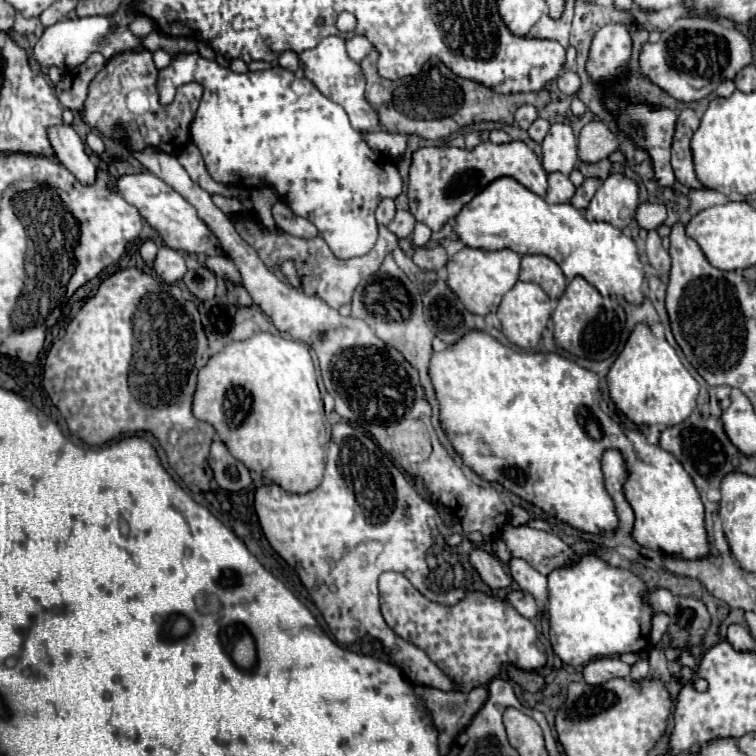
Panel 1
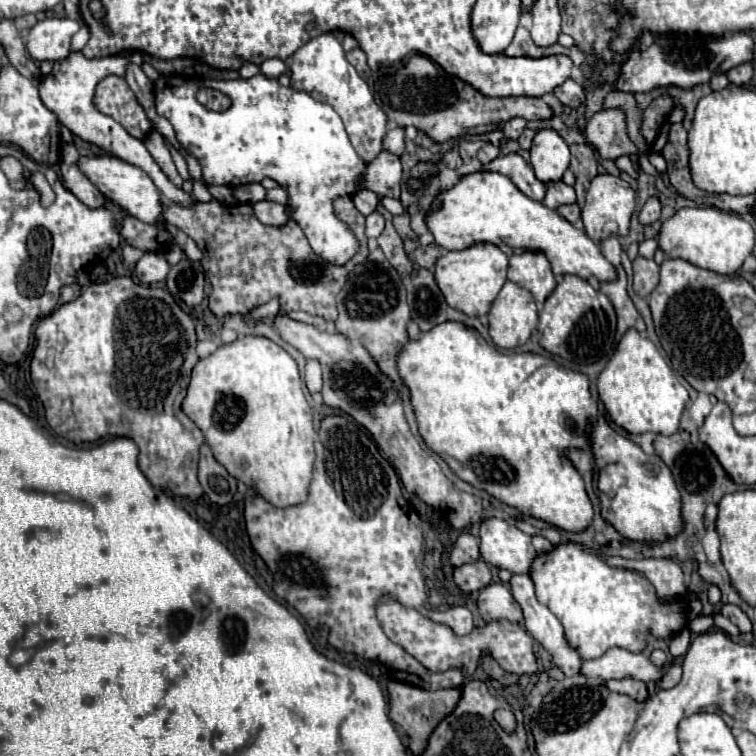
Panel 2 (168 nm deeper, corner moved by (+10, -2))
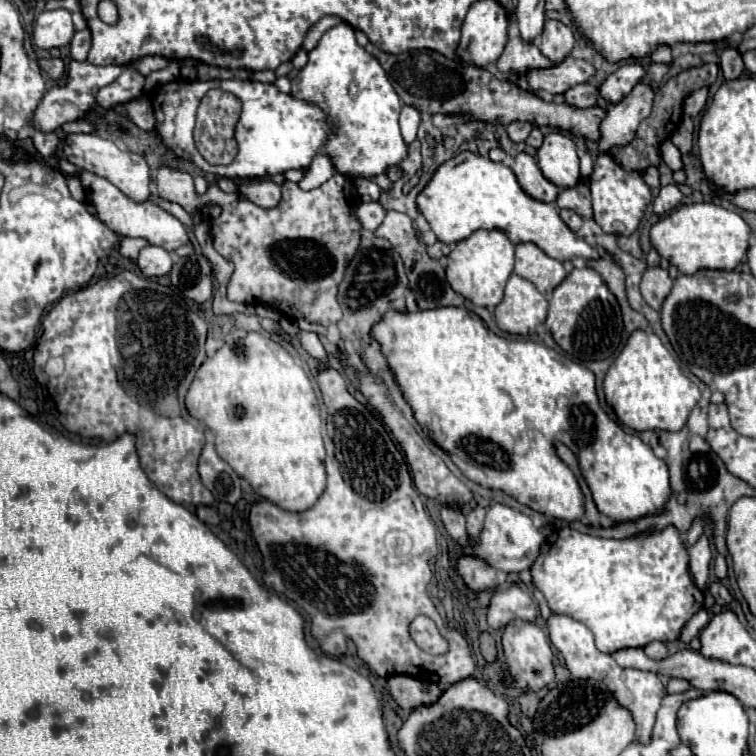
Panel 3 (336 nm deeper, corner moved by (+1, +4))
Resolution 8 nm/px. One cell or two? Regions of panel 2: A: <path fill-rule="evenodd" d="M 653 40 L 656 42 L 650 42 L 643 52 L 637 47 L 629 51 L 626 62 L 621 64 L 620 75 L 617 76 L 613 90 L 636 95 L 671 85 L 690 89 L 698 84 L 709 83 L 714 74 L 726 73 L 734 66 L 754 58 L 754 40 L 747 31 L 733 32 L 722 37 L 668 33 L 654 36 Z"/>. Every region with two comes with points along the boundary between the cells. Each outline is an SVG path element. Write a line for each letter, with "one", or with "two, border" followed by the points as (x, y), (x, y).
A: one

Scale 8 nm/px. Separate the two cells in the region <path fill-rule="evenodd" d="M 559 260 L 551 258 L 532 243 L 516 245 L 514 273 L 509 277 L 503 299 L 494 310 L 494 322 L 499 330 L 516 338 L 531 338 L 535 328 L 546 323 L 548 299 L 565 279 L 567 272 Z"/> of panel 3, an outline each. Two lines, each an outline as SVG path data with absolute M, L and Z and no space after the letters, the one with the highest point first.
M535 244L516 245L514 273L532 282L545 297L549 298L568 274L563 266Z
M512 273L503 299L495 307L494 322L509 336L531 338L535 328L546 323L548 299L532 282Z

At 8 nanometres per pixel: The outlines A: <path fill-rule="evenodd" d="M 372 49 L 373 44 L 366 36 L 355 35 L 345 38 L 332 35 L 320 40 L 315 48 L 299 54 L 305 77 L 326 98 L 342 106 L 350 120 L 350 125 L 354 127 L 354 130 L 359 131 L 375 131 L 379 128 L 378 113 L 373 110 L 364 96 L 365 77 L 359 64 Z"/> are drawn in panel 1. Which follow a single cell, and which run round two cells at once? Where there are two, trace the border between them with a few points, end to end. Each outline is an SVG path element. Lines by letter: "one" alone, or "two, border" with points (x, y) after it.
A: two, border (346, 38), (344, 41), (345, 50), (358, 63)

